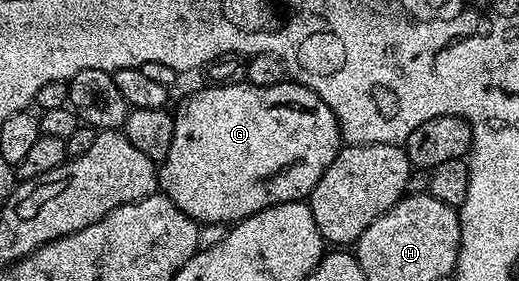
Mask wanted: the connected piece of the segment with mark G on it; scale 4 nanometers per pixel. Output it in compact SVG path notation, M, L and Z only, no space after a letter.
M293 80L272 88L256 88L246 82L231 86L206 84L203 87L173 111L172 148L168 148L168 156L158 166L161 193L172 200L180 212L199 224L242 222L264 208L309 199L320 176L324 176L328 164L336 160L344 145L332 108L328 108L316 92Z

